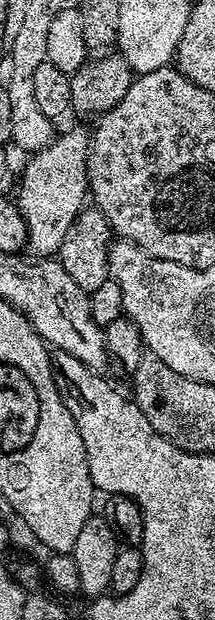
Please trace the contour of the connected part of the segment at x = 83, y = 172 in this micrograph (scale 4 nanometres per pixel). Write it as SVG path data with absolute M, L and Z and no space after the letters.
M75 127L72 131L56 134L48 147L34 152L23 167L23 175L18 176L17 206L27 226L26 250L35 257L51 257L56 254L69 233L69 225L75 223L80 211L89 199L87 185L87 148L89 135Z

